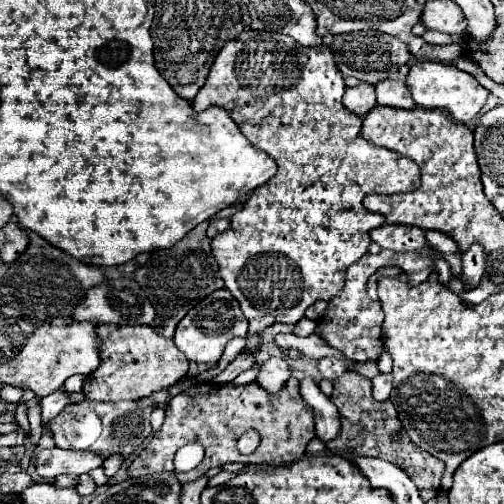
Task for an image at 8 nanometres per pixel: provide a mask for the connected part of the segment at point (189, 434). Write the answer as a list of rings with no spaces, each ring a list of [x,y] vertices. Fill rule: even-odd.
[[[290,377],[284,387],[278,393],[268,393],[260,389],[260,385],[250,383],[246,387],[232,387],[232,385],[210,385],[210,383],[196,383],[182,391],[180,395],[172,397],[166,405],[166,419],[164,425],[146,449],[132,461],[128,467],[130,477],[144,477],[150,473],[168,471],[174,473],[174,477],[180,483],[194,481],[202,477],[210,467],[222,467],[226,463],[256,463],[256,465],[284,465],[300,461],[306,455],[306,445],[316,437],[314,435],[314,413],[312,407],[304,403],[298,389],[298,379]],[[248,429],[258,431],[260,445],[254,453],[242,455],[236,449],[236,441],[240,435]],[[186,443],[200,443],[206,451],[204,461],[188,471],[188,473],[176,473],[174,471],[174,455],[176,451]]]

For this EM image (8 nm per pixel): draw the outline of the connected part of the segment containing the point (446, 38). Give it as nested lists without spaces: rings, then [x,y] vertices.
[[[428,31],[426,39],[432,45],[448,45],[448,43],[452,43],[452,37],[448,33],[442,33],[442,31]]]

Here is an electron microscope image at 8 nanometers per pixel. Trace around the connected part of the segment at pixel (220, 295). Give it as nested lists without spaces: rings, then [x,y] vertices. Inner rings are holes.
[[[220,289],[210,293],[206,299],[202,299],[184,315],[184,319],[176,327],[174,343],[180,351],[186,353],[188,361],[212,367],[222,357],[226,343],[234,337],[244,337],[246,331],[248,331],[248,321],[240,311],[238,301],[228,293],[228,289]]]

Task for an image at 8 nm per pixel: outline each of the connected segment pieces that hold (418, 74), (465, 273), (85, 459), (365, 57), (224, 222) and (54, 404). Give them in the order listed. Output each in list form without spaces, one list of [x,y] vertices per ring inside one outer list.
[[[418,61],[410,67],[410,73],[406,77],[406,85],[412,93],[412,99],[416,105],[420,107],[444,107],[450,111],[450,115],[462,123],[468,123],[486,103],[490,91],[486,91],[472,75],[460,71],[454,65],[442,65],[442,63],[434,63],[434,61]]]
[[[472,245],[464,255],[462,255],[462,281],[466,289],[478,287],[486,267],[486,253],[482,245]]]
[[[56,447],[36,453],[36,473],[42,479],[54,479],[58,475],[82,475],[96,467],[102,467],[102,461],[94,453],[72,453]]]
[[[352,31],[352,33],[342,33],[334,35],[332,41],[332,53],[336,59],[336,65],[344,77],[356,77],[364,83],[376,85],[382,79],[388,79],[392,75],[392,65],[400,65],[394,59],[394,47],[392,47],[392,37],[382,35],[378,31]]]
[[[212,217],[212,219],[210,219],[210,227],[208,227],[208,237],[214,239],[218,233],[224,233],[228,227],[230,227],[230,219]]]
[[[62,389],[56,391],[56,393],[52,393],[52,395],[48,395],[48,397],[44,397],[44,401],[40,401],[44,425],[46,425],[48,421],[52,421],[52,417],[58,415],[68,403],[72,403],[72,399],[70,399],[70,395],[68,395],[66,391],[62,391]]]

